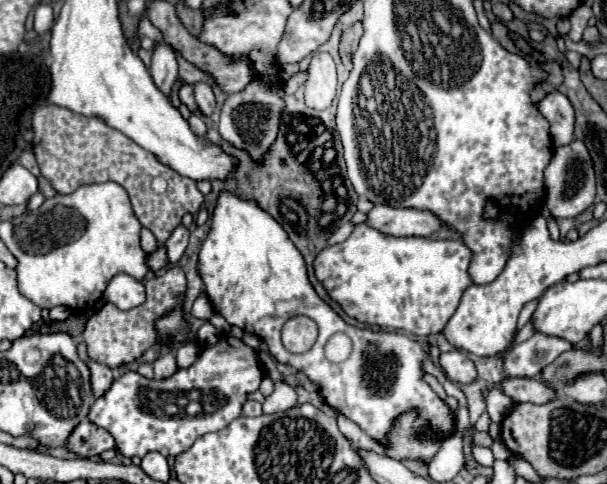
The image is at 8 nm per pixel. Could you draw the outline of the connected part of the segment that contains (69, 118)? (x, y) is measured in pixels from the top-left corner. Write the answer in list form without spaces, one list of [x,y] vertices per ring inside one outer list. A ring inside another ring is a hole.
[[[38,108],[32,118],[32,130],[34,154],[40,164],[40,172],[44,178],[50,180],[54,190],[58,194],[72,194],[82,184],[96,184],[108,180],[118,182],[128,192],[138,222],[148,228],[158,240],[158,250],[146,256],[148,267],[153,271],[166,267],[168,260],[165,243],[168,236],[174,232],[176,226],[180,226],[184,214],[190,212],[192,216],[196,216],[200,204],[204,202],[204,196],[196,188],[194,180],[188,180],[186,176],[180,176],[176,170],[158,162],[152,152],[140,148],[136,142],[132,142],[120,130],[104,124],[100,118],[88,118],[68,108]],[[154,176],[164,176],[170,182],[166,194],[156,196],[152,192],[150,180]]]

